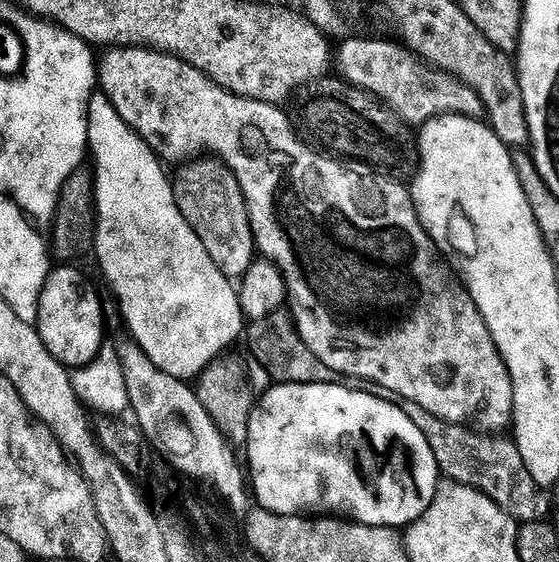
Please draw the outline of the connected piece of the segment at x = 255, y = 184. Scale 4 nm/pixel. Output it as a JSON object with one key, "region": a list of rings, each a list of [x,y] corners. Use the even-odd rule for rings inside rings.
{"region":[[[115,47],[106,50],[102,55],[105,56],[102,59],[100,56],[99,59],[100,90],[108,97],[109,103],[115,105],[119,117],[123,117],[123,121],[137,135],[138,140],[142,144],[145,142],[154,151],[150,151],[154,156],[162,160],[165,158],[166,164],[189,163],[192,159],[199,158],[204,151],[210,151],[229,166],[226,168],[239,181],[241,192],[245,194],[256,250],[273,263],[283,277],[288,314],[297,327],[299,337],[303,337],[307,349],[311,349],[311,353],[315,353],[315,357],[319,357],[319,361],[323,361],[327,369],[335,369],[335,373],[339,373],[349,381],[362,379],[362,384],[374,383],[383,389],[391,389],[391,393],[395,393],[398,399],[415,401],[415,405],[423,405],[427,413],[431,413],[436,419],[442,419],[444,423],[454,425],[478,423],[479,426],[486,427],[489,430],[486,432],[489,433],[493,433],[496,427],[510,426],[513,414],[513,382],[507,365],[498,353],[495,341],[475,301],[469,296],[469,290],[458,279],[457,272],[446,263],[445,256],[433,244],[433,238],[425,232],[425,226],[417,216],[417,206],[413,204],[410,188],[404,182],[390,179],[380,173],[366,173],[361,169],[349,172],[344,162],[310,147],[308,143],[302,143],[289,121],[288,114],[280,106],[244,99],[224,91],[214,79],[209,79],[199,69],[195,69],[175,55],[167,55],[164,51],[150,51],[148,47]],[[465,326],[473,330],[473,335],[465,335]]]}

